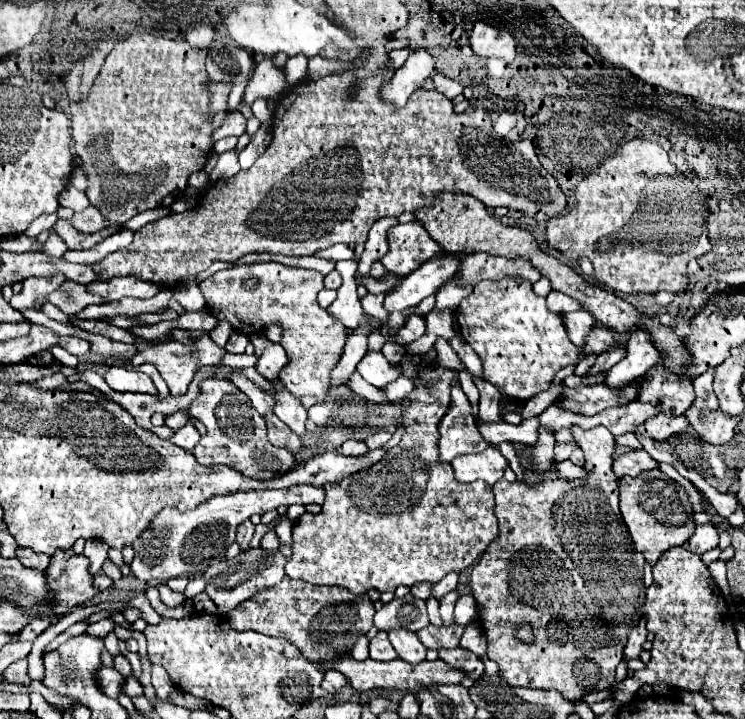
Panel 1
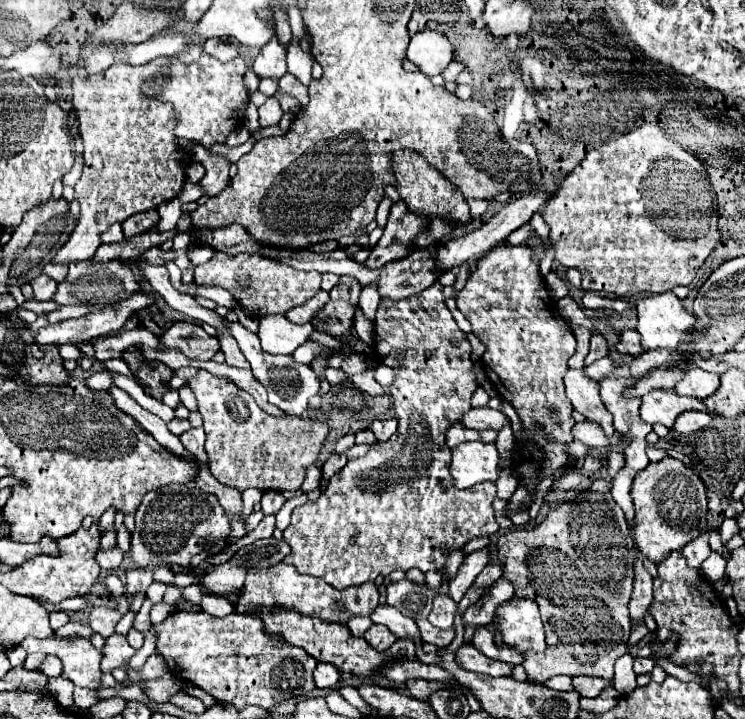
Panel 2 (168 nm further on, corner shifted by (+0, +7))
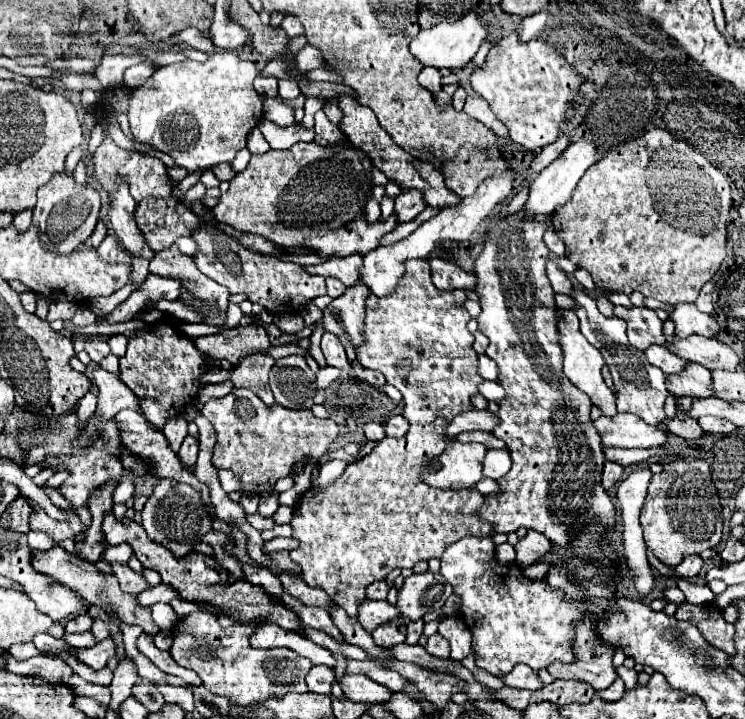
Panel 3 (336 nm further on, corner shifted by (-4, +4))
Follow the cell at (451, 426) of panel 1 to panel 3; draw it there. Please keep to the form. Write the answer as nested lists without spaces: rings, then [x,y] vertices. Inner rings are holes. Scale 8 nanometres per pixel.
[[[463,432],[463,434],[459,434],[457,436],[457,440],[459,442],[479,442],[479,444],[483,444],[483,446],[487,446],[489,450],[491,448],[503,448],[505,446],[505,442],[503,440],[499,440],[499,438],[495,438],[491,432]]]

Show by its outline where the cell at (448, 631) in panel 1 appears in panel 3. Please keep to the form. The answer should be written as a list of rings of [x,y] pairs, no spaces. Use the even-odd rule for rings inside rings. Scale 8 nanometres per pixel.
[[[435,634],[435,636],[431,636],[431,638],[427,640],[425,650],[427,650],[431,656],[435,656],[435,658],[449,658],[449,652],[451,652],[449,642],[447,642],[443,636],[439,636],[439,634]]]

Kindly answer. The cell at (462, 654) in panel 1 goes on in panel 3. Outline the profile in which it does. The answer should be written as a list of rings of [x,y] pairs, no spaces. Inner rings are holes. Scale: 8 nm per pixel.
[[[523,664],[515,666],[513,672],[503,678],[503,682],[505,682],[507,686],[525,688],[525,690],[541,690],[541,688],[545,686],[545,684],[541,682],[539,674],[537,674],[535,670],[531,670],[529,666],[523,666]]]

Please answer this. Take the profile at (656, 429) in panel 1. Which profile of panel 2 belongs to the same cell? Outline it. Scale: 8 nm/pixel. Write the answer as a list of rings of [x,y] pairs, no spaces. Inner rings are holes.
[[[685,411],[685,413],[677,415],[677,419],[675,419],[671,431],[689,435],[689,433],[693,433],[693,431],[703,429],[705,425],[709,425],[711,419],[713,419],[713,417],[711,417],[709,413],[705,413],[705,411]]]

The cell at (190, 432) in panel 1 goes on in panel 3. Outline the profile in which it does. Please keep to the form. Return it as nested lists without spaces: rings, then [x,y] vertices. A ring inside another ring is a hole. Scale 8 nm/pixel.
[[[219,469],[218,478],[223,490],[229,494],[229,492],[241,492],[239,490],[239,480],[235,478],[230,470]]]

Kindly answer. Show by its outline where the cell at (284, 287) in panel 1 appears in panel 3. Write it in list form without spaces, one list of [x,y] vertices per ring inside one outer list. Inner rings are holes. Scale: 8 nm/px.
[[[207,206],[205,210],[207,216],[199,216],[199,230],[195,230],[193,234],[193,240],[197,242],[197,252],[193,254],[193,262],[203,274],[227,286],[231,294],[247,294],[251,302],[259,302],[271,314],[295,312],[303,304],[325,294],[325,278],[307,274],[299,264],[291,264],[273,256],[259,254],[257,250],[239,244],[235,238],[233,242],[215,242],[213,238],[223,234],[223,230],[219,222],[213,220],[213,212]]]

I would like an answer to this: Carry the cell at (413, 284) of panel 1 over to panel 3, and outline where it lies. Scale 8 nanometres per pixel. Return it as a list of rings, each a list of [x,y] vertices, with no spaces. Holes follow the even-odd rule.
[[[577,140],[573,142],[557,160],[553,160],[531,184],[531,192],[529,192],[529,200],[523,208],[523,214],[533,214],[533,216],[543,216],[543,214],[551,214],[557,206],[565,204],[571,198],[571,192],[575,190],[577,182],[581,180],[581,176],[601,160],[601,154],[597,150],[597,144],[593,140]]]

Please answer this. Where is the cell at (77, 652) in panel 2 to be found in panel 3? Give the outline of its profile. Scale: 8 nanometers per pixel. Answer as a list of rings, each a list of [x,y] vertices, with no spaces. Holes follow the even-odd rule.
[[[37,634],[35,638],[33,638],[33,644],[39,648],[39,650],[51,650],[51,652],[65,652],[65,654],[71,654],[67,648],[69,648],[69,644],[67,642],[63,642],[63,640],[59,640],[59,638],[53,638],[53,636],[49,636],[49,634]]]

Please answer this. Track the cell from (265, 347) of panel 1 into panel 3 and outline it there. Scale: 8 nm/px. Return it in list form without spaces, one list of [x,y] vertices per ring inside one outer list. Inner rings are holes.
[[[329,332],[323,334],[321,350],[323,350],[325,360],[327,360],[329,366],[335,366],[335,368],[339,368],[339,370],[343,370],[343,372],[349,372],[349,370],[351,370],[349,360],[347,360],[347,356],[345,356],[345,348],[343,348],[343,344],[339,342],[339,338],[335,338],[333,334],[329,334]]]

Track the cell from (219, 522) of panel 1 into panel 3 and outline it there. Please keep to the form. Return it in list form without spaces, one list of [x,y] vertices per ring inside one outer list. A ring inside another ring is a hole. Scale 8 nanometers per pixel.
[[[159,480],[155,484],[153,494],[149,496],[145,508],[141,510],[143,514],[143,528],[147,534],[151,534],[151,538],[155,542],[159,542],[161,546],[169,548],[177,558],[189,554],[195,550],[195,542],[199,542],[197,536],[199,532],[205,532],[205,526],[211,526],[211,518],[207,508],[203,506],[201,494],[191,488],[189,484],[179,484],[175,480]]]

